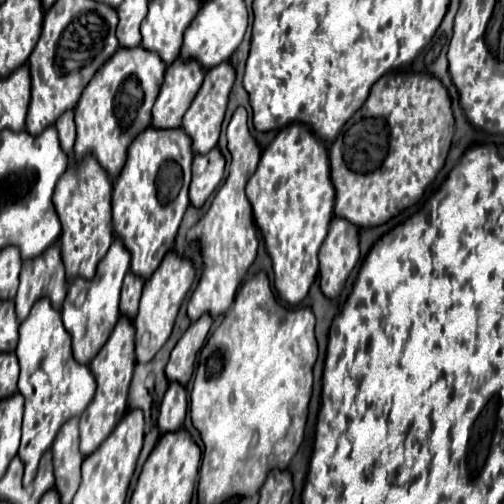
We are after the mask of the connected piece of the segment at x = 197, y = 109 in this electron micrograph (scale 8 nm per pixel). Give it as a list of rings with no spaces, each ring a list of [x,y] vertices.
[[[224,62],[224,64],[206,72],[204,84],[198,90],[198,94],[196,94],[196,98],[194,98],[192,106],[188,108],[188,112],[184,116],[184,122],[182,122],[184,132],[192,140],[194,154],[208,154],[218,144],[220,126],[222,126],[222,120],[224,120],[224,114],[226,114],[226,104],[228,104],[228,94],[230,94],[232,84],[234,84],[234,68],[228,62]]]

